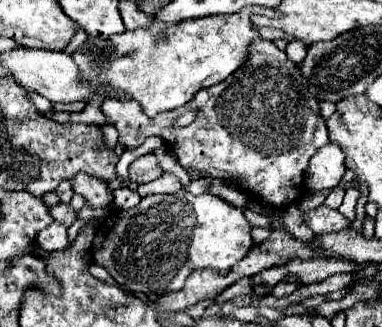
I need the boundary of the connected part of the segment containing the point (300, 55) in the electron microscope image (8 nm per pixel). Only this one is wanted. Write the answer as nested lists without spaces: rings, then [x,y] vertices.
[[[290,41],[288,47],[286,47],[286,55],[288,55],[296,65],[300,65],[300,63],[304,61],[306,54],[307,47],[302,41]]]

